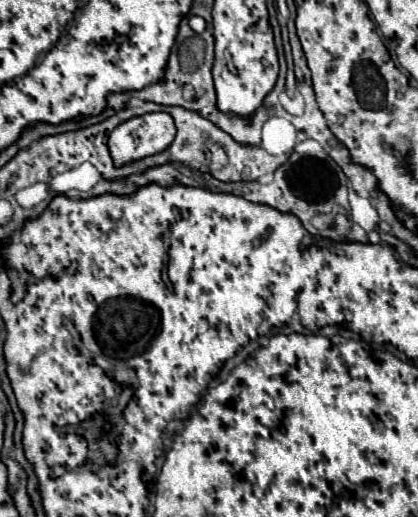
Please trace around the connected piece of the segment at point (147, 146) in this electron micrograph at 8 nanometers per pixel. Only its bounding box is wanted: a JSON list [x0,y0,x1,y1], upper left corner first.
[109,113,175,167]

